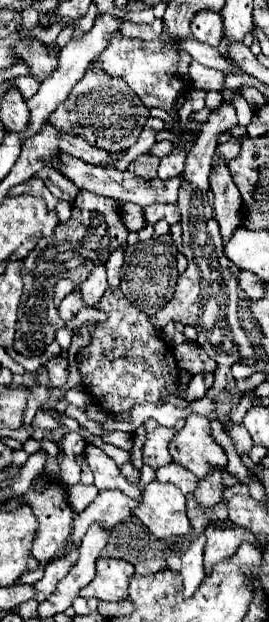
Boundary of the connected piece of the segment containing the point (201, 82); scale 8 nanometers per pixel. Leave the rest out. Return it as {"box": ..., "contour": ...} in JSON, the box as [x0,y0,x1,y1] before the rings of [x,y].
{"box":[189,62,225,91],"contour":[[[193,62],[189,68],[191,80],[193,80],[193,88],[198,90],[215,90],[220,91],[225,81],[225,75],[218,70],[209,70],[205,66],[201,66],[199,62]]]}

